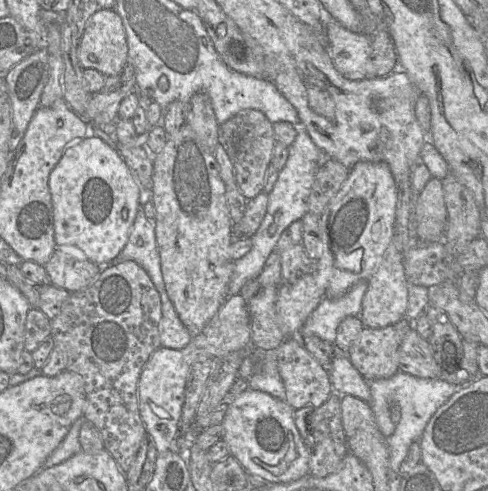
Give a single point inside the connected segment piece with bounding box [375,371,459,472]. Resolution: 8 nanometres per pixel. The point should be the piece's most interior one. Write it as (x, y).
(420, 398)

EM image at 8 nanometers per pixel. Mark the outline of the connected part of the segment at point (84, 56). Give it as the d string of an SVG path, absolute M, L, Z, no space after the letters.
M99 8L87 21L77 49L82 68L94 68L104 76L120 75L128 58L123 21L114 8Z

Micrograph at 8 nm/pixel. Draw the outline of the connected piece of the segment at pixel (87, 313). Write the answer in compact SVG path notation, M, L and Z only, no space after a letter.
M126 260L103 266L91 285L83 290L70 292L59 314L51 319L51 337L54 345L59 346L67 356L66 370L78 373L85 382L86 400L83 416L99 430L104 449L112 455L119 469L125 474L147 433L138 408L137 386L146 362L161 346L161 317L160 294L151 278L135 261Z

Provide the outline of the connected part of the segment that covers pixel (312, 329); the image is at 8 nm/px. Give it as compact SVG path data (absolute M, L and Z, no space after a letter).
M363 280L338 298L324 297L306 320L300 331L301 335L315 335L335 344L340 322L347 316L359 316L367 287L368 281Z

